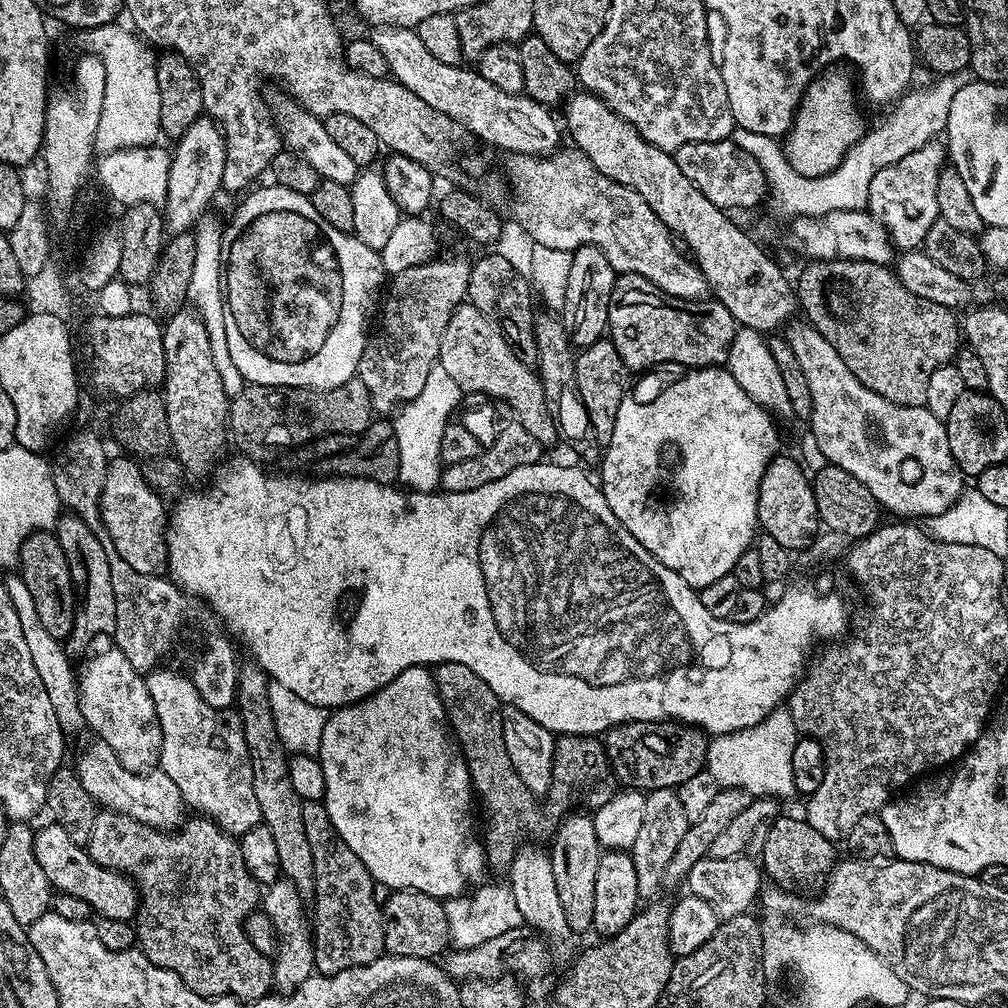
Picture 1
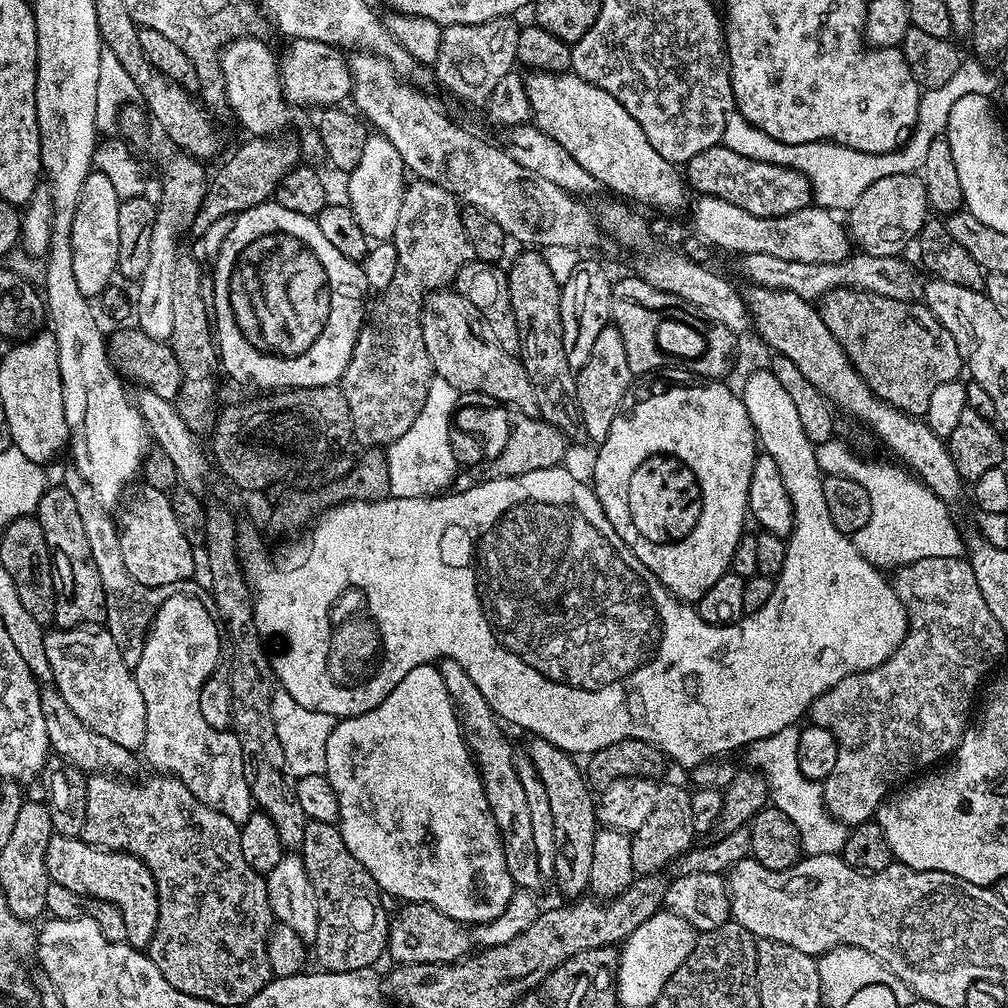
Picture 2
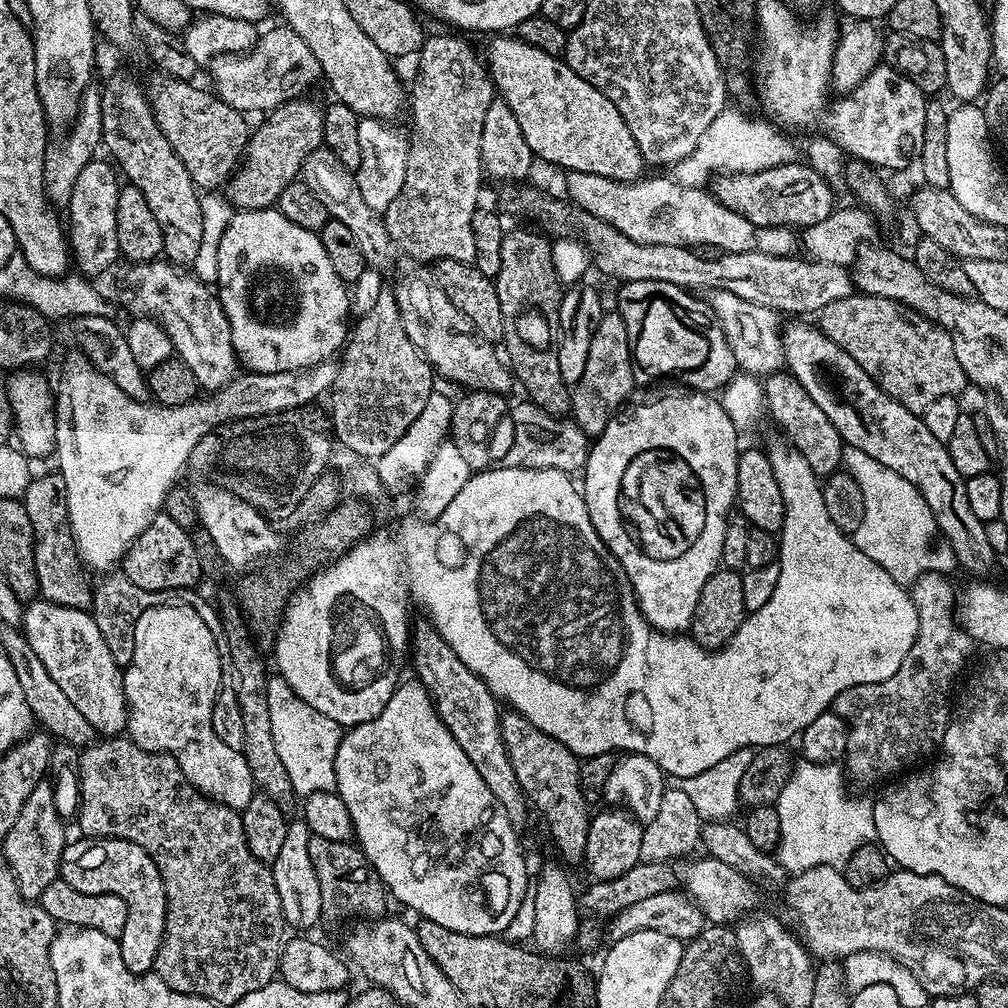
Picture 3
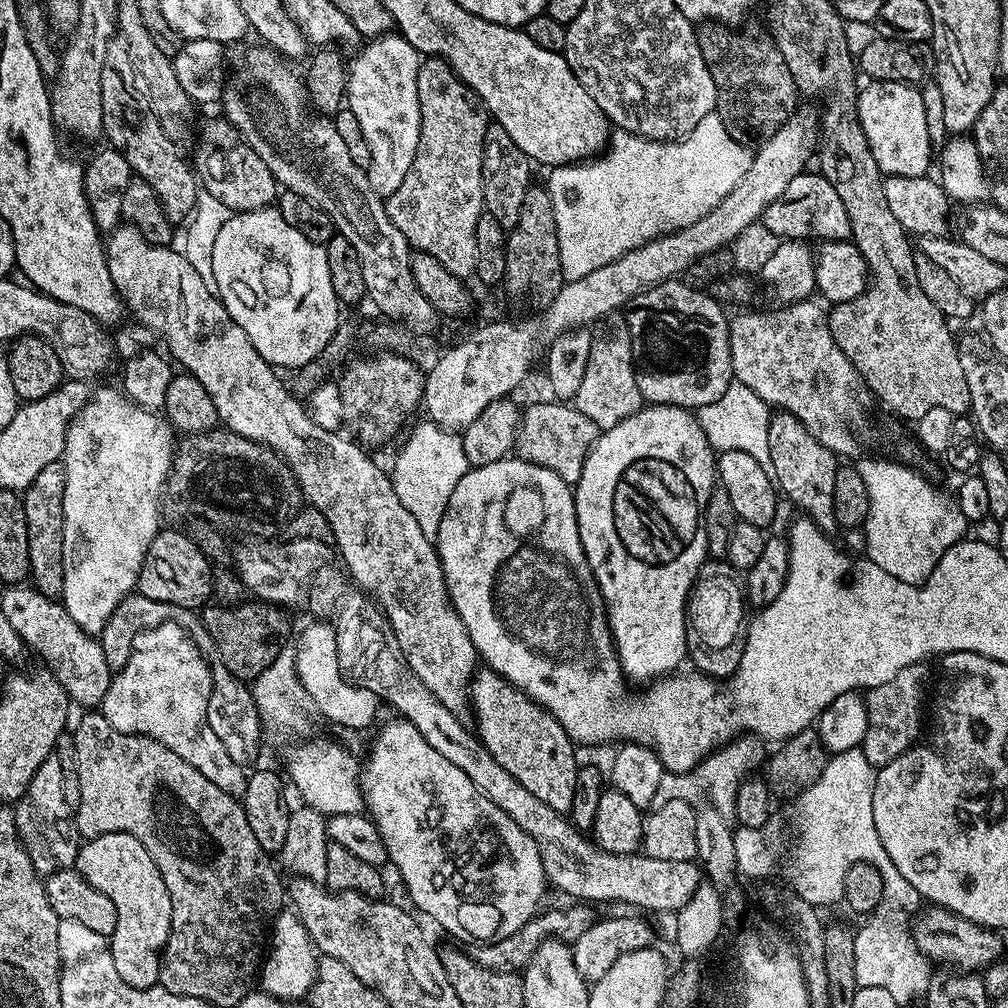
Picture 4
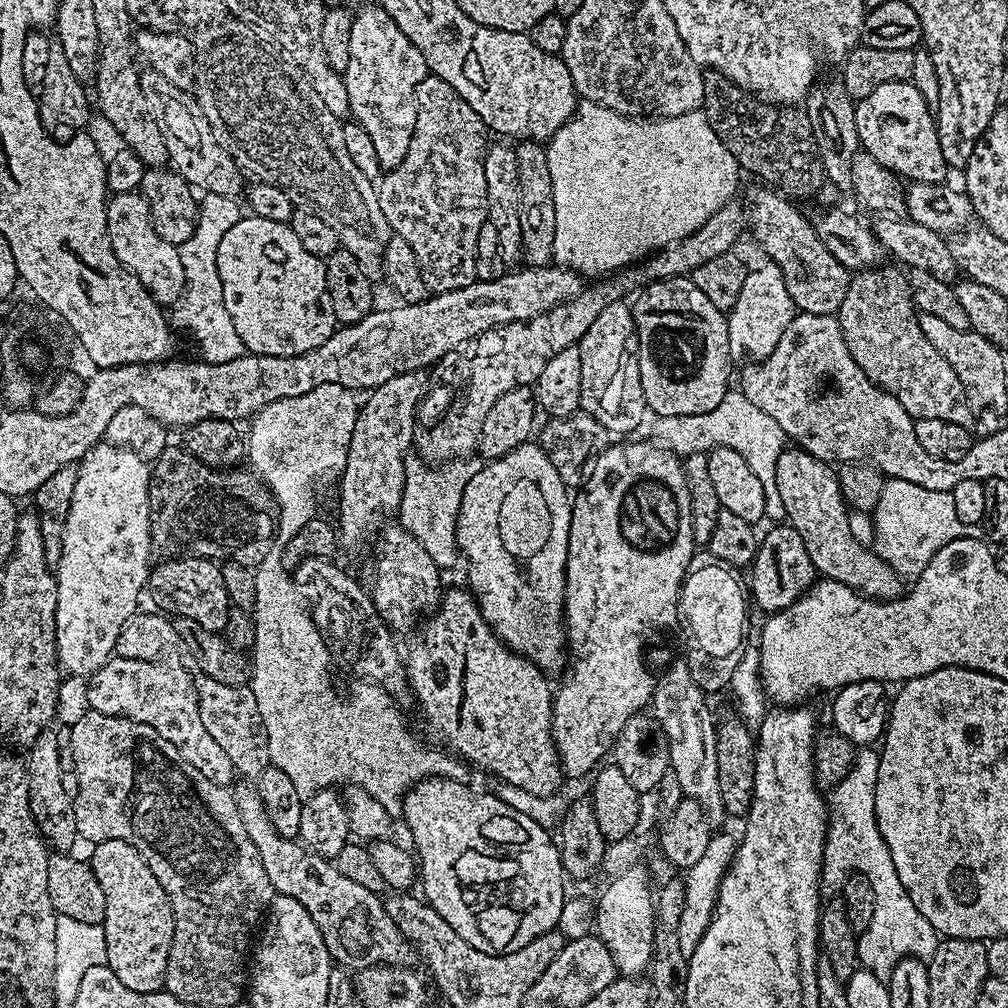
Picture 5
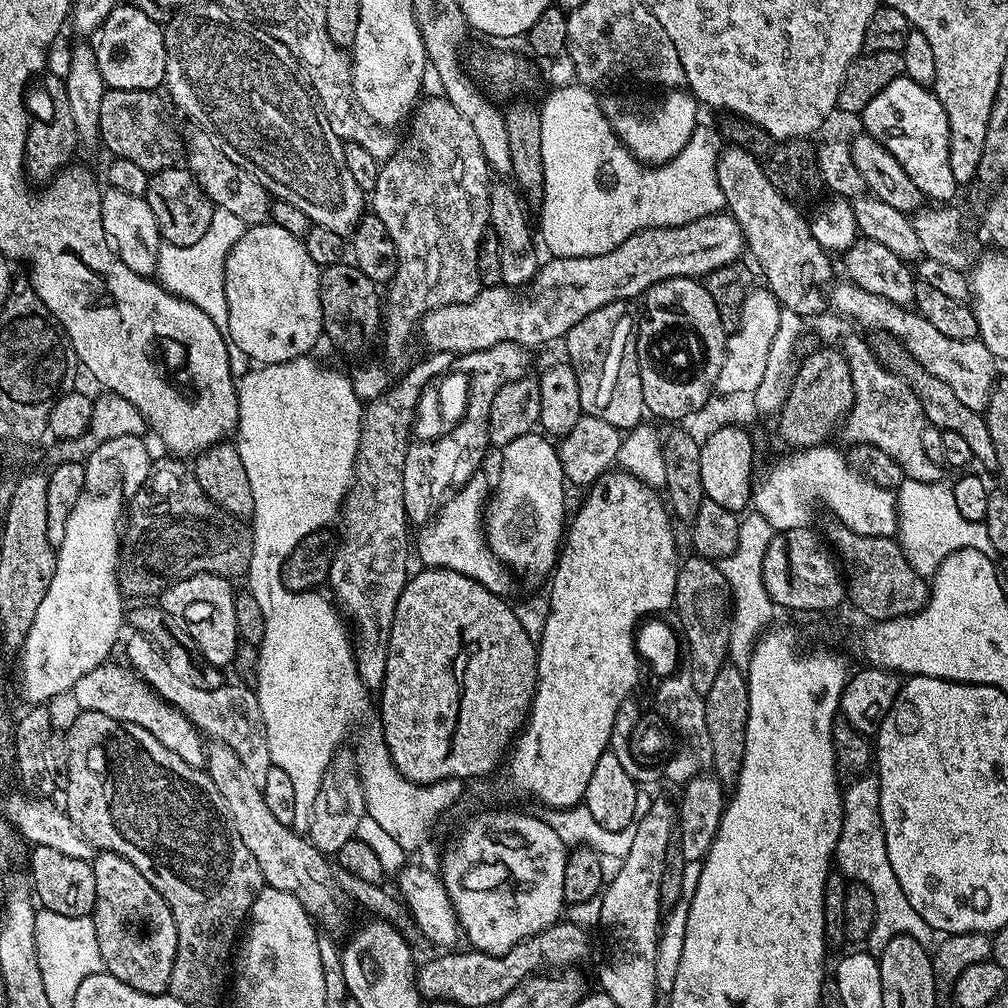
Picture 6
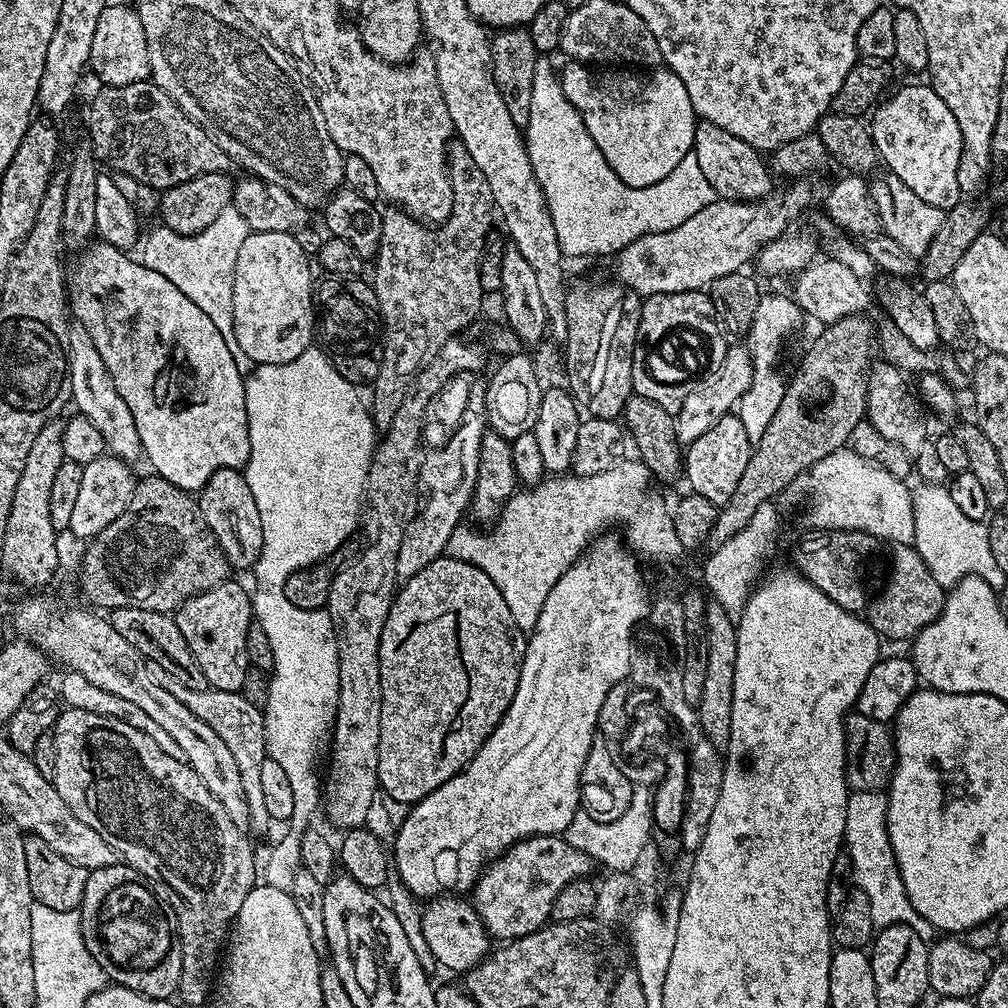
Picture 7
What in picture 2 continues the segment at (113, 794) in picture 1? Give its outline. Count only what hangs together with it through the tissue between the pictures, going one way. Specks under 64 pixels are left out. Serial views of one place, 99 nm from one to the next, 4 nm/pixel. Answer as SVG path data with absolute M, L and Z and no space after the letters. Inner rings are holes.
M44 686L40 690L40 701L42 702L42 716L46 718L46 734L48 735L48 747L53 753L60 755L61 761L73 764L85 774L108 773L115 774L120 778L135 777L136 756L133 749L126 746L118 746L118 742L110 742L98 734L98 730L90 730L70 706L62 698L62 694L54 686Z

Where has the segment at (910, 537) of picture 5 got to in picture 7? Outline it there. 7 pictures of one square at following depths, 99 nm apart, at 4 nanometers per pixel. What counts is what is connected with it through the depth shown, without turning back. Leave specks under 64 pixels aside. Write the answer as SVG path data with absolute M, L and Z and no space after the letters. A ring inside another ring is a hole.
M923 482L917 483L917 485L911 489L914 518L912 544L916 549L916 553L922 558L922 562L926 562L926 566L930 566L930 574L934 574L936 581L945 590L951 590L962 578L976 575L992 588L999 590L1005 587L1006 577L1002 570L998 568L997 563L994 562L994 557L990 552L990 538L988 537L987 527L981 521L974 518L966 518L966 514L962 514L962 510L958 510L958 506L954 503L954 498L950 498L947 487L933 485L930 490L929 485Z

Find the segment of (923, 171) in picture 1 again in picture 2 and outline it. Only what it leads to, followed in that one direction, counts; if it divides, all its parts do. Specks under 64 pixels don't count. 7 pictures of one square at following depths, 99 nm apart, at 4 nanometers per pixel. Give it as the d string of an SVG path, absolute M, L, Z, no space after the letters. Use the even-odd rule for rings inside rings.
M891 175L887 178L880 178L870 186L870 190L866 190L866 194L862 194L862 198L858 198L858 202L854 202L852 208L847 209L846 227L851 243L856 244L861 253L865 256L874 257L890 257L901 255L905 250L904 244L919 235L919 232L928 219L930 209L925 192L924 181L919 175Z

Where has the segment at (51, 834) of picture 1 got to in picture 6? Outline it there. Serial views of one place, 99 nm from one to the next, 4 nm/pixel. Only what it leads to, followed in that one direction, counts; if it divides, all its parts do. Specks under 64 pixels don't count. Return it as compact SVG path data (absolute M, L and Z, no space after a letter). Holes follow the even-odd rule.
M100 852L91 866L96 887L96 906L91 917L106 971L126 982L126 986L134 986L134 990L155 996L167 993L178 950L178 930L170 906L126 858Z

